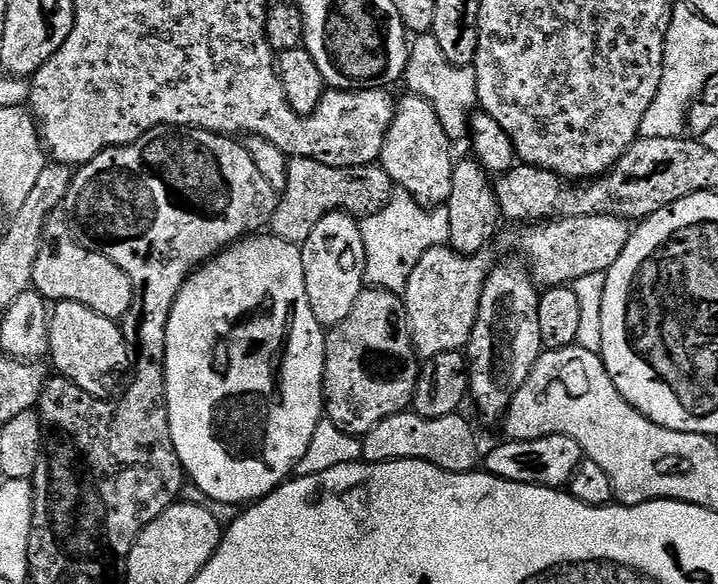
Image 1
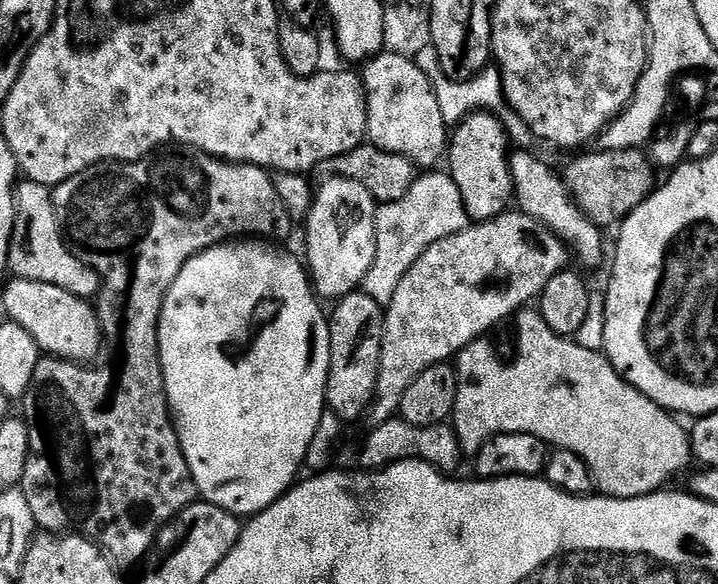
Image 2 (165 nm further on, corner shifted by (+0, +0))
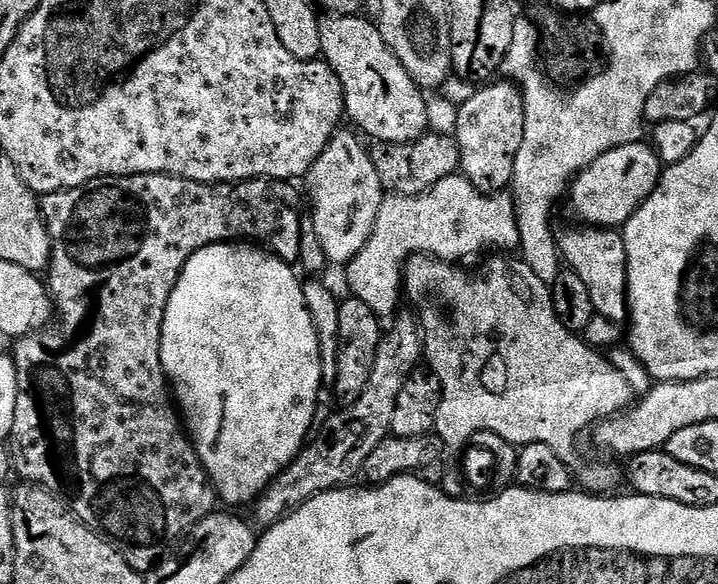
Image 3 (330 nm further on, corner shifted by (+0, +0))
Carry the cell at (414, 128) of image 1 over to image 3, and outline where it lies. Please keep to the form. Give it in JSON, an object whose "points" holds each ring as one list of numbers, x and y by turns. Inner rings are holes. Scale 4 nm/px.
{"points":[[357,14,352,16,331,15,323,17,319,24,319,44,323,59,326,61,329,68,336,72,337,78,340,80,340,85,344,91,344,111,347,119,352,119,362,131,368,136,373,136,376,142,380,144,405,144,411,140,417,140,418,137,425,135,429,131,428,128,428,104,424,101,425,93,413,82,408,71,402,66,402,62,398,62,398,58,393,52,388,51,386,42,382,38,379,27,375,23,372,24,368,20,363,20,363,15]]}

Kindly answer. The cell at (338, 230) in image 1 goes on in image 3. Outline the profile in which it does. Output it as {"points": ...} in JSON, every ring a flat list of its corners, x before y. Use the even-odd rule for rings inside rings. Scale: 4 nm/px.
{"points":[[343,130,337,131,332,140,322,150,322,154,312,164,306,177,308,196,312,199,312,232,324,251,324,256,332,264,346,266,366,246,378,216,378,210,386,198,382,182,378,178,378,170,374,170,374,162,369,149,363,148,354,137]]}

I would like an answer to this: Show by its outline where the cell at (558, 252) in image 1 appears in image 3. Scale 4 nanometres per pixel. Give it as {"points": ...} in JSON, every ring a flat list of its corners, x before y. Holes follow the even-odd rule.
{"points":[[411,315,399,316,391,321,392,329,389,332,387,329,375,345,374,366,370,370,366,390,362,390,362,394,358,394,354,402,337,407,337,412,321,426,320,433,318,428,300,453,256,497,255,523,260,523,261,529,278,523,292,509,305,504,319,492,351,485,355,481,352,479,360,476,360,467,366,462,366,458,370,458,374,446,388,439,390,418,394,416,394,402,398,398,400,384,422,360,422,337,417,321]]}

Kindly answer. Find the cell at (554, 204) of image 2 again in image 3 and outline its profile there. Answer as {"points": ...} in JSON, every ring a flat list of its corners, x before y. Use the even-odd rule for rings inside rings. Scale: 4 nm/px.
{"points":[[595,226,568,228,559,233,558,247,567,271,578,274,590,293,595,315,607,320,623,321,628,315,628,259,624,237,619,231]]}

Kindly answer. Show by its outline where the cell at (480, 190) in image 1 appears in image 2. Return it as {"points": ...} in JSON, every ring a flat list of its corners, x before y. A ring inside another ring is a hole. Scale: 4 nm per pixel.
{"points":[[491,111,472,112,451,133,446,164,450,169,452,181,461,195,462,206,469,221,492,220,509,211,514,200,512,191,512,175,508,169,508,136,500,125,499,115]]}

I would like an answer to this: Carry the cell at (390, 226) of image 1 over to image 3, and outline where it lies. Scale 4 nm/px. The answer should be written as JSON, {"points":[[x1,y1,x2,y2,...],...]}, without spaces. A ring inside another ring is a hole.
{"points":[[457,174,442,178,417,196,389,195,378,210,366,246,346,265,348,292,366,303,376,317,391,317,397,311,396,299,402,296,402,269,408,257,434,256,437,260,464,262,460,260,491,244,502,252,515,251,520,245,516,211,507,193,479,192]]}

